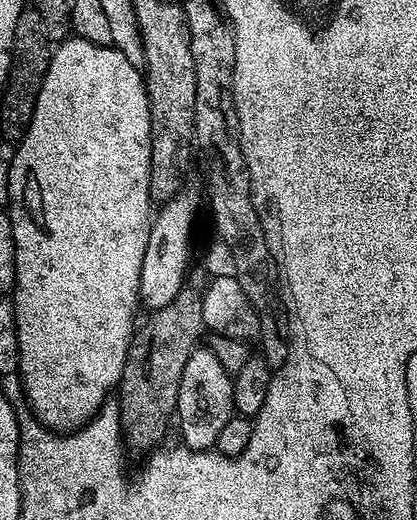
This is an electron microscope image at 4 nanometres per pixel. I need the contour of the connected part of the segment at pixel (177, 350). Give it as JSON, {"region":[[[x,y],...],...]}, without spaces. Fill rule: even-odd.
{"region":[[[184,287],[175,295],[175,299],[162,309],[152,310],[145,321],[145,326],[134,332],[127,351],[127,359],[123,363],[121,383],[115,393],[118,409],[121,411],[121,436],[124,444],[133,449],[149,449],[153,451],[162,444],[165,428],[171,425],[177,411],[177,396],[179,395],[179,379],[183,379],[183,367],[187,367],[187,359],[193,350],[198,348],[197,341],[203,334],[203,303],[200,292]]]}

